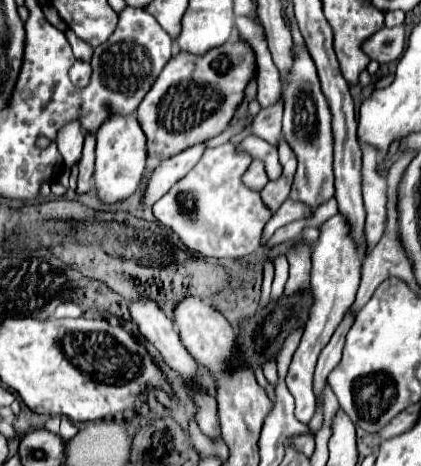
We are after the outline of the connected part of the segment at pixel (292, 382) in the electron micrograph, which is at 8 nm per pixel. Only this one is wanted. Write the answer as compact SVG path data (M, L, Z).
M336 213L320 227L320 239L312 251L310 285L312 285L314 303L310 307L310 315L308 315L308 323L306 323L302 341L294 353L294 359L290 365L290 375L286 375L286 385L292 393L292 397L296 399L294 415L300 423L308 423L314 415L314 407L316 407L316 397L312 391L314 367L316 367L322 347L330 341L334 327L338 327L338 323L342 321L346 307L350 307L350 303L354 303L354 297L356 297L356 291L360 285L360 269L362 269L362 259L356 251L354 239L350 237L350 223L346 223L346 217L342 213Z

